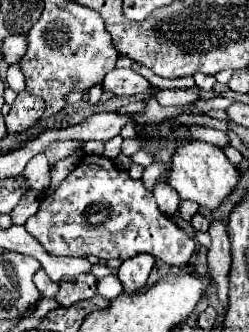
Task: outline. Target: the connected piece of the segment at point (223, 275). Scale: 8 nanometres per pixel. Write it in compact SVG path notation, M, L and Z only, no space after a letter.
M213 221L211 229L211 249L207 253L209 259L209 273L217 287L219 301L223 309L229 307L229 269L231 269L231 253L229 253L229 235L227 227L221 221Z

